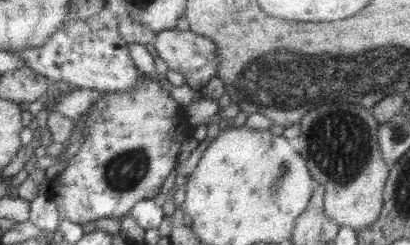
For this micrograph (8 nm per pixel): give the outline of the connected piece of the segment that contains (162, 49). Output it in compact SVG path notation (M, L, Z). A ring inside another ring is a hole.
M168 29L156 33L151 40L152 46L156 48L156 54L165 60L170 70L182 73L186 78L186 83L195 90L202 91L208 81L216 76L219 65L219 53L217 44L208 36L202 36L192 31L179 31L178 29Z

